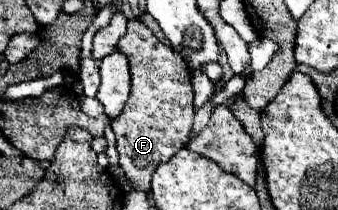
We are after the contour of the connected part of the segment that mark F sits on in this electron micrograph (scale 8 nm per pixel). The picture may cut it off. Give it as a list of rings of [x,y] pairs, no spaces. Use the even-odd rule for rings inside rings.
[[[137,19],[127,23],[127,33],[119,39],[117,47],[127,53],[131,67],[131,97],[125,103],[123,113],[115,117],[111,125],[117,137],[117,151],[121,157],[119,165],[135,191],[149,193],[153,171],[177,155],[177,151],[189,141],[195,113],[189,67],[179,53],[165,47]]]

